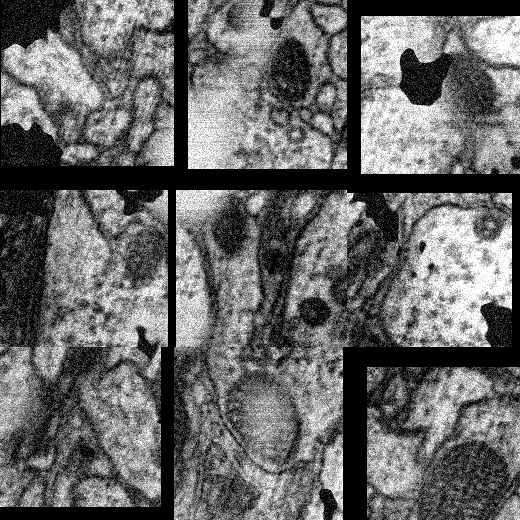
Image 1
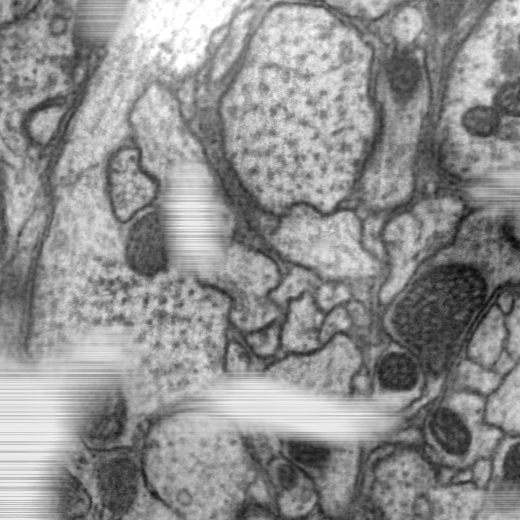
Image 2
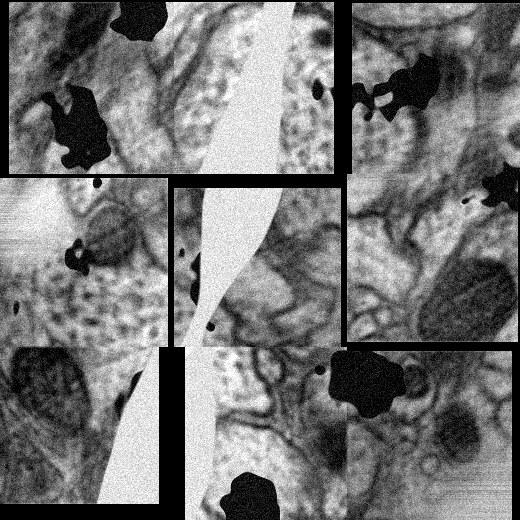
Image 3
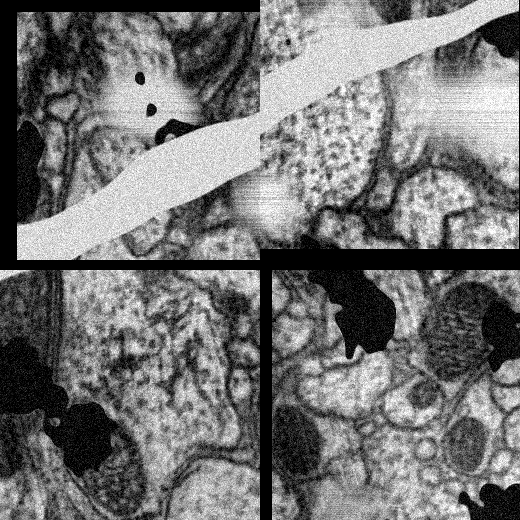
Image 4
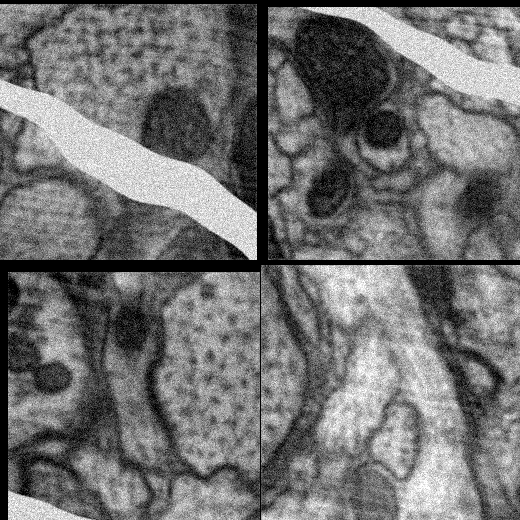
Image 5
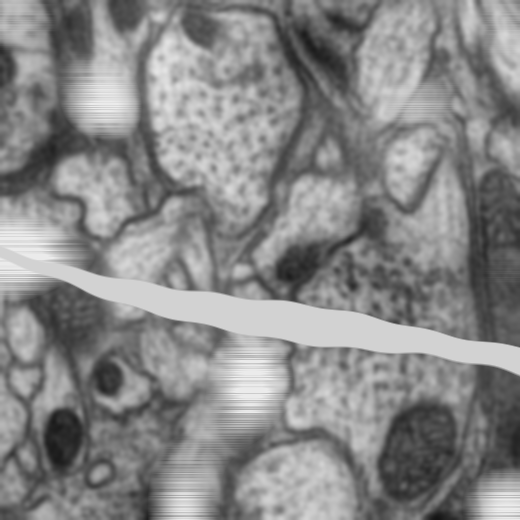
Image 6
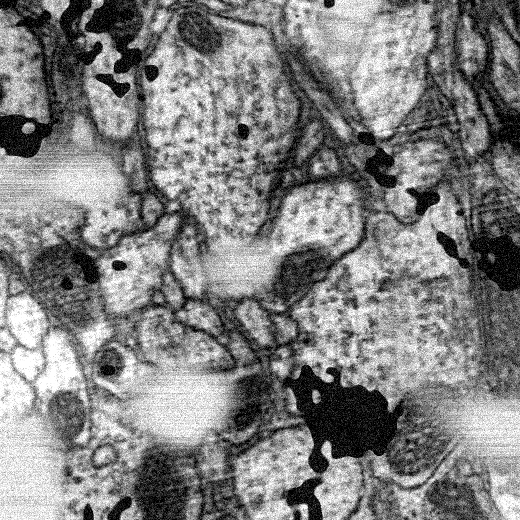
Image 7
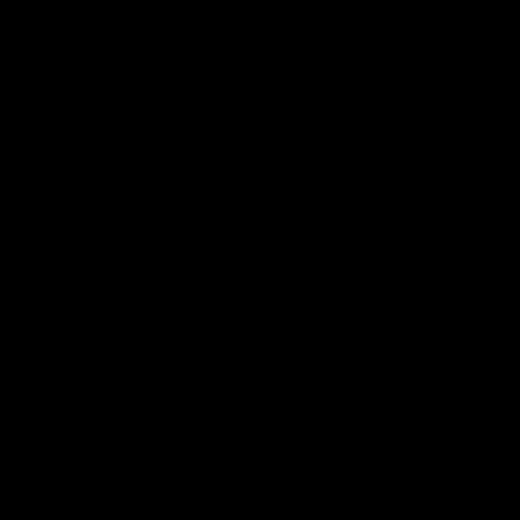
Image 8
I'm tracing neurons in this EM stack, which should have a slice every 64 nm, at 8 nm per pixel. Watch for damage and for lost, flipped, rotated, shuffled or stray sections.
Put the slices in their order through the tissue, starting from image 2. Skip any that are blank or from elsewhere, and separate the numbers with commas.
2, 5, 3, 1, 4, 6, 7

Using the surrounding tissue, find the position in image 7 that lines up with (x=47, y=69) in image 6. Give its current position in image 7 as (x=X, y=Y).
(x=40, y=96)

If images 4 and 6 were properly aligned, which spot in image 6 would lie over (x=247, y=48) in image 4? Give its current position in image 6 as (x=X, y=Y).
(x=285, y=40)

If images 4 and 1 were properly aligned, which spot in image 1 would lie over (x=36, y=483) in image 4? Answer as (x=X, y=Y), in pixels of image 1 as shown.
(x=191, y=435)

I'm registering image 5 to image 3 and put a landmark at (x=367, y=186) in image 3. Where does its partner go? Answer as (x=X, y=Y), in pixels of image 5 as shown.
(x=189, y=446)

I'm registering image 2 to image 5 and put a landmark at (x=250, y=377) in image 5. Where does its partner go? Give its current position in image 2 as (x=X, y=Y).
(x=281, y=114)

